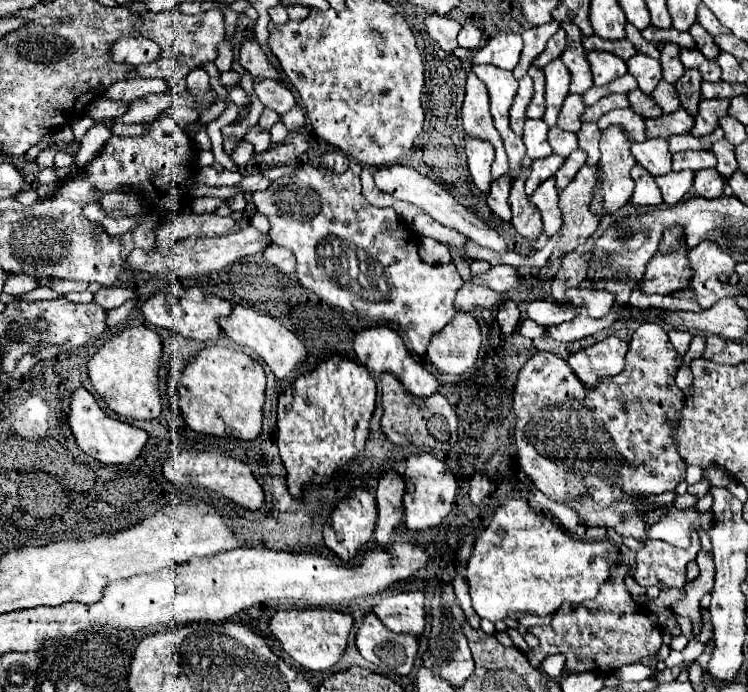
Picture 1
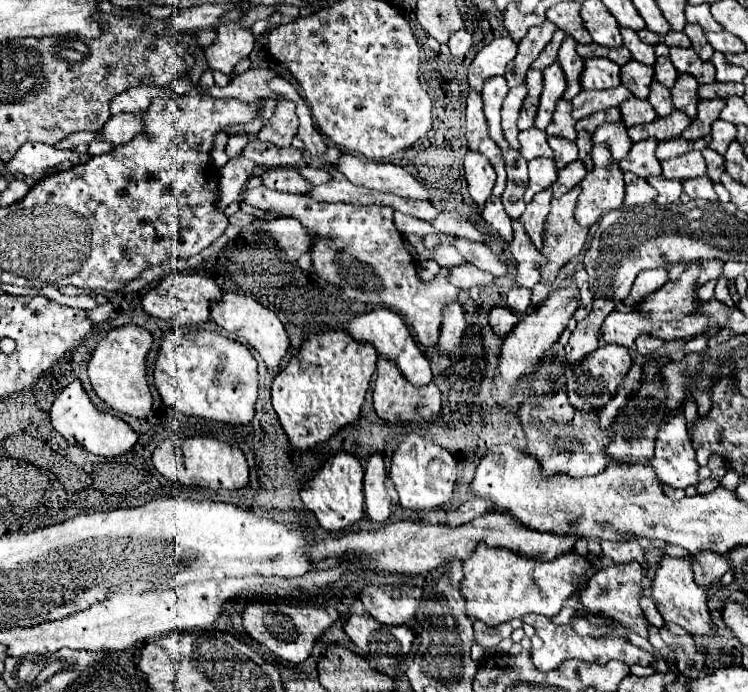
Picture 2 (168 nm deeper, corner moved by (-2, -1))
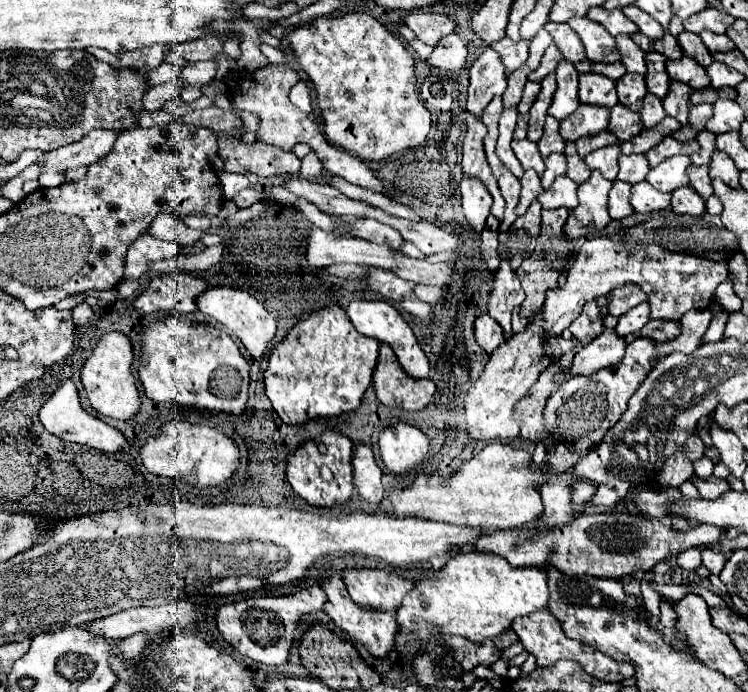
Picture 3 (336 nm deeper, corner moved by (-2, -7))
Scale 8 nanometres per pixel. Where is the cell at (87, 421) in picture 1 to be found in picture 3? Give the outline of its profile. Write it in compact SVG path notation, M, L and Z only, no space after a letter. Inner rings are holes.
M67 379L51 397L49 401L45 401L39 409L39 421L43 423L43 427L61 437L63 441L71 441L71 443L79 443L79 445L87 445L91 449L97 449L97 451L107 451L107 453L117 453L123 445L125 445L125 437L113 429L111 425L99 421L97 417L89 415L81 403L79 403L79 395L77 395L77 389L73 385L71 379Z

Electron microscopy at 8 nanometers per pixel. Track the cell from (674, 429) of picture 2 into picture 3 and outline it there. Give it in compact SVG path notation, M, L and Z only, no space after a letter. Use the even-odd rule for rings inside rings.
M695 475L691 477L691 481L695 483L695 487L699 489L701 497L703 499L719 499L723 493L727 493L731 487L725 479L715 479L715 477L709 477L709 479L697 479Z

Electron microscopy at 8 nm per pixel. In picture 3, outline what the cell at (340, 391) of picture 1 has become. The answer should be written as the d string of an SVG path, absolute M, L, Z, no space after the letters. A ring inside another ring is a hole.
M339 305L315 311L293 325L269 355L265 369L267 397L277 415L289 425L317 417L339 417L359 407L375 371L377 351L379 341L359 335Z

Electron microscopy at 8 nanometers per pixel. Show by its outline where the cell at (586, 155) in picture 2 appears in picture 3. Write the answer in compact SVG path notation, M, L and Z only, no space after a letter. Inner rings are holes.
M565 143L565 157L567 157L567 177L573 179L577 185L585 183L591 175L591 169L585 165L583 159L579 159L575 143Z

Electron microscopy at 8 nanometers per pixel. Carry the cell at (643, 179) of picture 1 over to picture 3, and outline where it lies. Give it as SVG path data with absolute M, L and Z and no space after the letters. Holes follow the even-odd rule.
M613 181L613 187L609 191L609 215L613 221L621 221L633 213L633 207L629 205L629 195L631 195L629 183Z

